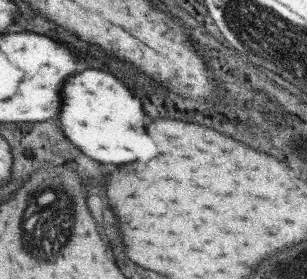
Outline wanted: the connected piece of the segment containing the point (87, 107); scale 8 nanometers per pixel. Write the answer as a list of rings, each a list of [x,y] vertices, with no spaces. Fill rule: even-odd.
[[[84,70],[74,74],[62,86],[60,130],[86,156],[106,164],[128,164],[134,160],[150,160],[156,156],[156,144],[146,134],[146,114],[140,100],[112,74],[100,70]]]

